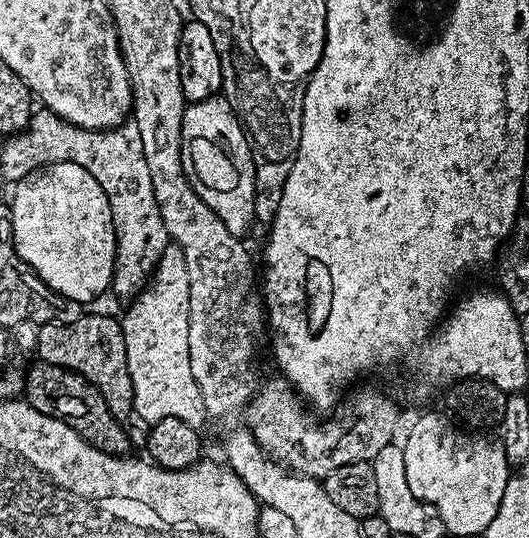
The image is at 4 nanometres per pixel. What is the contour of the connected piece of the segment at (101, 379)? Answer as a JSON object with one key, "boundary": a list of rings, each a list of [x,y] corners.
{"boundary":[[[86,312],[80,320],[49,322],[39,326],[36,334],[38,334],[37,357],[41,361],[82,374],[96,388],[100,388],[112,416],[126,420],[129,414],[134,412],[132,376],[128,376],[124,332],[122,323],[117,317],[109,318],[106,314]]]}

